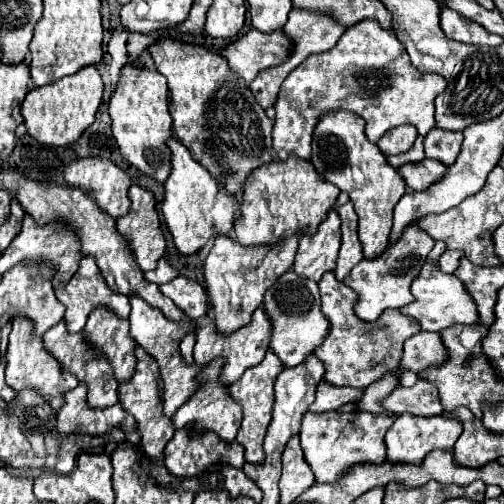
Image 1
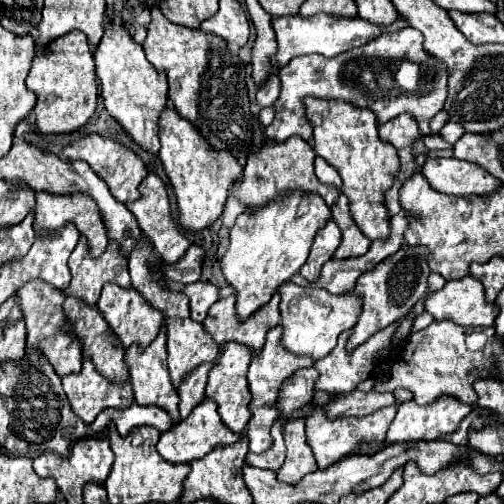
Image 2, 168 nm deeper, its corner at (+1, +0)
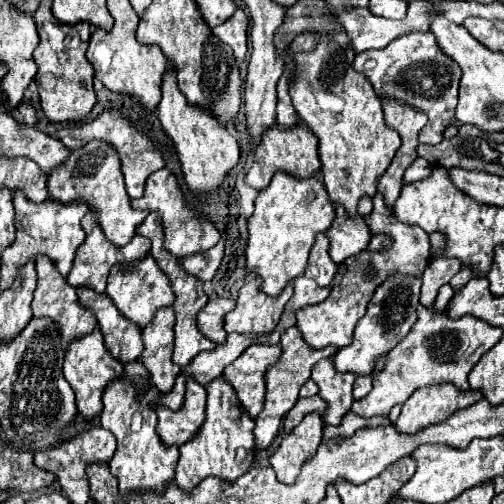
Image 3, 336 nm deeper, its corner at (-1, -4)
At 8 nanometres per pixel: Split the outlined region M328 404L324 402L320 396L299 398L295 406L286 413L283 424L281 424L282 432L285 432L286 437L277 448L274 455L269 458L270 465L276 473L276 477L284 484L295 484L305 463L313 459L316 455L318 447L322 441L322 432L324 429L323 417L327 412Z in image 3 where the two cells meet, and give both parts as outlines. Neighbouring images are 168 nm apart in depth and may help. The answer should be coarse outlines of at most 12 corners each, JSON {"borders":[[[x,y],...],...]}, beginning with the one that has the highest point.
{"borders":[[[318,395],[299,398],[286,413],[282,432],[290,433],[307,414],[323,418],[327,402]],[[307,414],[269,458],[295,484],[322,441],[324,423]]]}

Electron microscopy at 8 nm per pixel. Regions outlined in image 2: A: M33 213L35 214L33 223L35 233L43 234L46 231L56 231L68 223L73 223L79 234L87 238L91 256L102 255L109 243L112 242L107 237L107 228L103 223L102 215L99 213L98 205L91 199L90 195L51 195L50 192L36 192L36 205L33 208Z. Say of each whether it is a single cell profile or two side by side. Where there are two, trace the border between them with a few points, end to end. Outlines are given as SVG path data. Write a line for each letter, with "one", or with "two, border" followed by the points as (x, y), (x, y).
A: one

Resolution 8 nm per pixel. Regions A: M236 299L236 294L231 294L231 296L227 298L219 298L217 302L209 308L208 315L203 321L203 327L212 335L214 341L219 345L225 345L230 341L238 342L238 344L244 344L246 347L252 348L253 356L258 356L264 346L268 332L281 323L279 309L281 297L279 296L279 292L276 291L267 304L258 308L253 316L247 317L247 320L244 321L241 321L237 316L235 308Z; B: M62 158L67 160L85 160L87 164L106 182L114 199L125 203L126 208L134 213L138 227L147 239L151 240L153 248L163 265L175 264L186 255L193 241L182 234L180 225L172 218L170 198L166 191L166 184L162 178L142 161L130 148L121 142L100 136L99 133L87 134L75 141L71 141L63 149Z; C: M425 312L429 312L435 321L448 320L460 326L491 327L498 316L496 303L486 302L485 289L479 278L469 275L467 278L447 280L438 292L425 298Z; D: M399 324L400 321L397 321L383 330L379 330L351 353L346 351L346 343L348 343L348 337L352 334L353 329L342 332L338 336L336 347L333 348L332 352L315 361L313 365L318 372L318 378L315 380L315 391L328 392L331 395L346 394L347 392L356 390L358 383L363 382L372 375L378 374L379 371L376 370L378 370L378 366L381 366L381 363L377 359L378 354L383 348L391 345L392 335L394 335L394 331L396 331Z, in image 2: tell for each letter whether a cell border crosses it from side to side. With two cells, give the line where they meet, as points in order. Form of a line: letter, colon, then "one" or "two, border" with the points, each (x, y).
A: one
B: two, border (150, 168), (138, 185), (138, 197), (125, 203)
C: one
D: one

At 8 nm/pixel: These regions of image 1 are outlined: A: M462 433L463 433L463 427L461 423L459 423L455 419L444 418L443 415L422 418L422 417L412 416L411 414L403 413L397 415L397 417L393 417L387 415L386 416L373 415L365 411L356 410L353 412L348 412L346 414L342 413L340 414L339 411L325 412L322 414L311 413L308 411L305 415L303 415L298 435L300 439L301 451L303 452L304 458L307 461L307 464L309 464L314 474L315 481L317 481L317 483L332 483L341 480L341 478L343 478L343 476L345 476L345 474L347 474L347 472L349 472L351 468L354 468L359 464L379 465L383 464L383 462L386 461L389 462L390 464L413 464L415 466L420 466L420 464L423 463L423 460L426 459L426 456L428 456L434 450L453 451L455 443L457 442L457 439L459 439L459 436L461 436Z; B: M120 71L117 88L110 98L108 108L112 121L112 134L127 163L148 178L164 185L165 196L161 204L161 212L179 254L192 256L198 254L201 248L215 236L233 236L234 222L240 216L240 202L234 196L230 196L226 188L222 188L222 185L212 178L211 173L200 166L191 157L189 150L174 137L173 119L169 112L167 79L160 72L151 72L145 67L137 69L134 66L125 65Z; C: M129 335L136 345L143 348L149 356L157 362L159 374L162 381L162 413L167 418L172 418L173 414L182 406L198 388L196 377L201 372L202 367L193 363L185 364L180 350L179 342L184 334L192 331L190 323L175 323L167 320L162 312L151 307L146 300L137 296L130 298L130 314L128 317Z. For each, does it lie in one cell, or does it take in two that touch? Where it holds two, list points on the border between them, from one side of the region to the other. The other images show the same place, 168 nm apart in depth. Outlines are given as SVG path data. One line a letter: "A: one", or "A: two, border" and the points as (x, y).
A: two, border (395, 417), (384, 436), (385, 460)
B: two, border (173, 137), (166, 142), (171, 152), (171, 169), (164, 184)
C: one

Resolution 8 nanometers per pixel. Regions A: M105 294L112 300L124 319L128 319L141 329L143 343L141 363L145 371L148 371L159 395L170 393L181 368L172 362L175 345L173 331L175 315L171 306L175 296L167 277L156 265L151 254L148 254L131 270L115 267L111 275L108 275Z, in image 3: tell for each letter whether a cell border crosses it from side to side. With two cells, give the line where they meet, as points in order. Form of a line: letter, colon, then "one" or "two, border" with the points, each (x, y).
A: two, border (170, 307), (162, 307), (155, 314), (151, 322), (141, 329)

